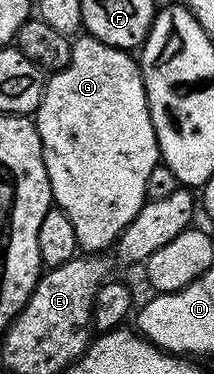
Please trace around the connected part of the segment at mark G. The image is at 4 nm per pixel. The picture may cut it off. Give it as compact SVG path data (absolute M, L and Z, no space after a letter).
M80 36L72 42L70 64L55 71L45 81L44 95L40 98L34 121L42 140L53 203L70 216L81 251L104 252L144 207L148 198L146 180L161 161L139 61L129 51L115 50L96 38Z

